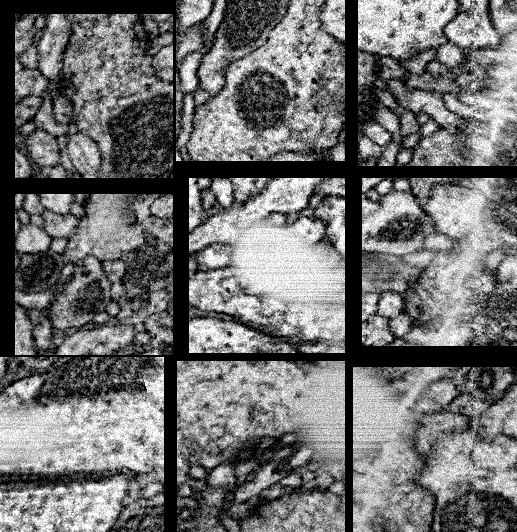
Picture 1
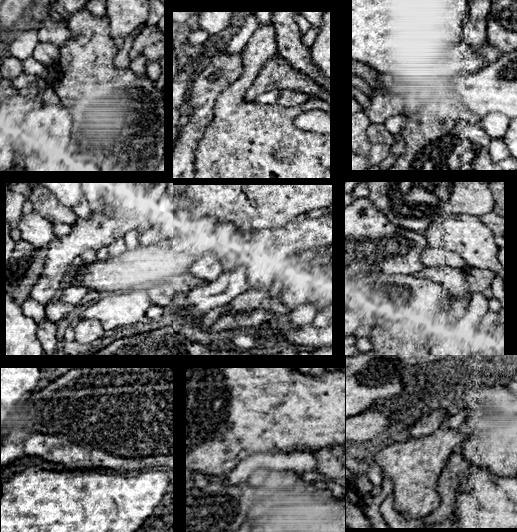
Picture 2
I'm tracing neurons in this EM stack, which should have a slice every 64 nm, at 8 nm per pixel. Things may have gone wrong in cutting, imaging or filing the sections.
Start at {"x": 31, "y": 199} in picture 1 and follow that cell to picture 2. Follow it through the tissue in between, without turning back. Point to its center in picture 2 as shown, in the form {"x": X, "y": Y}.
{"x": 1, "y": 153}

